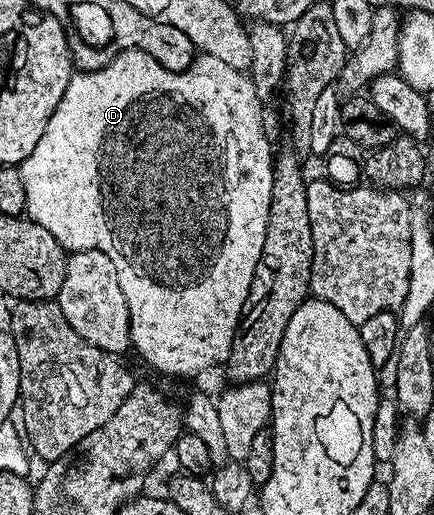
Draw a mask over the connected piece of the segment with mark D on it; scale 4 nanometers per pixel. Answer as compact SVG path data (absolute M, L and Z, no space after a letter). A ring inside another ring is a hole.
M123 50L120 54L113 55L109 63L99 70L82 70L74 73L73 79L69 81L69 90L63 92L63 100L59 100L51 120L47 120L47 132L43 132L39 144L35 144L35 152L31 152L31 156L23 159L19 167L23 176L23 192L25 193L24 213L33 221L43 224L43 228L47 228L47 232L51 232L51 236L55 236L55 240L59 240L59 244L65 247L66 251L98 250L107 255L111 264L115 264L115 272L119 276L119 288L123 288L123 296L129 309L129 340L132 349L134 351L137 349L163 374L201 374L212 366L220 367L229 359L233 337L237 331L237 325L241 322L241 313L245 311L245 301L251 288L251 276L255 276L255 264L259 264L259 256L263 252L263 236L267 232L267 216L271 204L275 150L269 147L269 142L265 139L265 122L261 119L261 108L263 108L263 102L256 96L250 75L231 68L231 64L223 64L223 60L215 60L215 56L198 53L186 70L168 70L143 50Z

